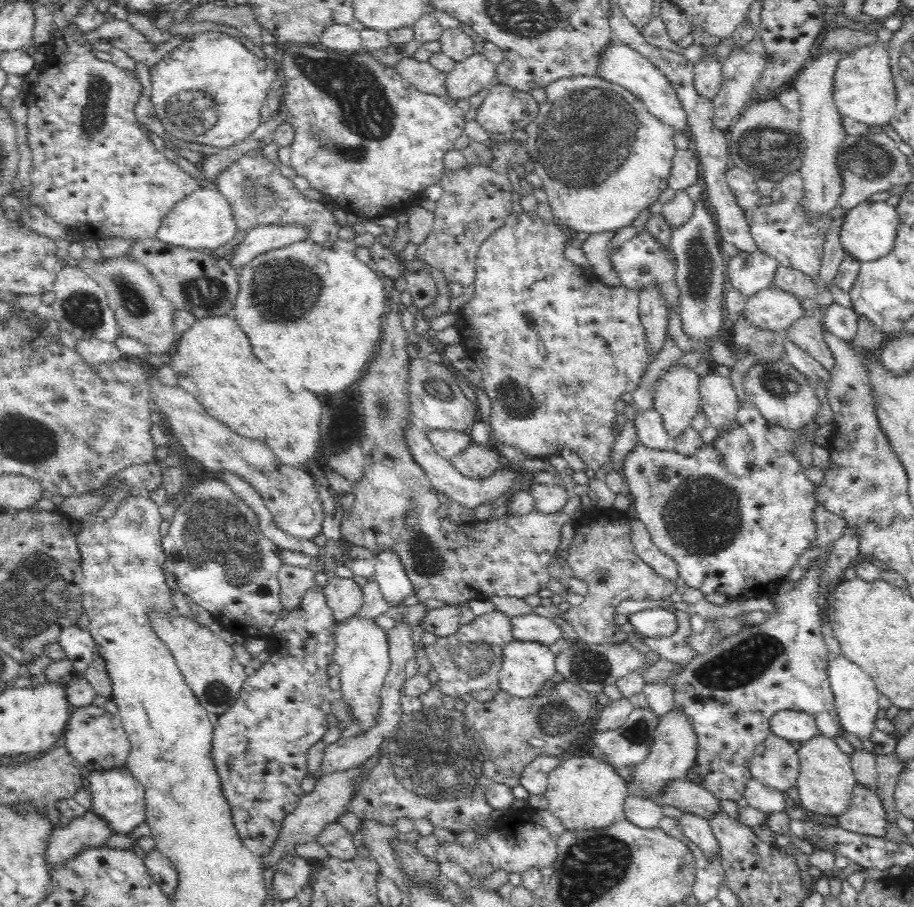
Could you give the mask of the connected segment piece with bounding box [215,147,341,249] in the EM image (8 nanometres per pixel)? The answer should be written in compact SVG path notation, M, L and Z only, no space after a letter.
M263 147L252 149L246 154L243 154L239 159L232 161L227 167L224 167L216 175L215 188L229 201L231 210L236 220L238 231L250 231L256 226L268 226L280 224L286 226L286 224L304 224L311 228L310 241L319 243L328 248L333 248L337 240L339 240L340 224L337 222L333 210L329 209L321 201L313 201L303 196L303 194L297 190L290 178L285 178L280 169L276 167L270 160L264 157Z

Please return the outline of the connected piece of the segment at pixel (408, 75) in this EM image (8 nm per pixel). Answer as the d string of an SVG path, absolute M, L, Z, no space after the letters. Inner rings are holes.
M414 57L404 58L395 66L395 69L404 80L420 92L436 96L447 94L446 73L429 62L420 62Z

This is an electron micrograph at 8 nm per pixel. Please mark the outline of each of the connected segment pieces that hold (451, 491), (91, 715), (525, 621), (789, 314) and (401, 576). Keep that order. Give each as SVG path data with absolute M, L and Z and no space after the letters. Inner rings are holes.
M410 422L410 428L406 430L406 441L410 445L410 451L412 451L414 459L416 459L416 463L425 471L426 477L429 478L430 484L439 493L451 498L452 505L456 507L466 506L466 508L473 510L486 510L491 500L506 494L514 484L513 480L517 471L512 467L504 468L488 478L473 479L464 476L454 467L451 460L445 459L442 455L438 454L424 429L416 427L412 422Z
M93 705L72 710L61 744L67 747L69 754L83 767L87 766L92 771L126 767L126 760L131 752L121 720L106 712L104 708Z
M534 613L509 617L509 623L514 641L539 642L549 646L566 634L566 630L552 618Z
M766 287L746 298L744 314L757 328L784 331L806 314L802 301L790 291Z
M380 552L374 556L375 580L379 583L385 602L400 604L414 594L414 589L401 565L400 559L393 552Z

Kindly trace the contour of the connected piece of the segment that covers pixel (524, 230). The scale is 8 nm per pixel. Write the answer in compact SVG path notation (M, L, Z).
M525 212L518 218L511 217L504 227L492 234L480 248L476 262L474 280L475 293L473 297L457 312L458 320L455 327L462 337L462 343L467 354L476 362L482 372L485 392L489 396L492 409L490 410L491 438L504 446L515 448L525 456L534 456L540 459L548 458L552 454L560 454L565 448L574 450L591 472L596 472L603 465L612 464L612 448L618 436L613 434L613 422L616 413L616 404L626 392L630 393L640 384L642 377L652 362L650 343L647 332L641 319L639 309L639 290L625 286L612 286L602 282L600 278L592 278L588 270L570 262L565 256L566 247L571 244L569 239L559 229L559 225L546 223L541 219L534 219Z

